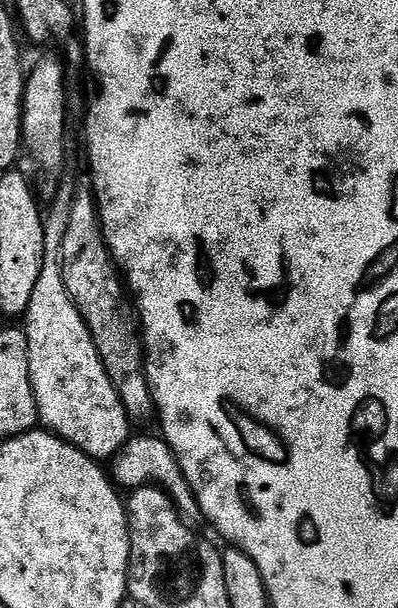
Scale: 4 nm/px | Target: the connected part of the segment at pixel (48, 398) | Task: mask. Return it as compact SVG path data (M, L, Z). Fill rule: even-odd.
M66 178L59 182L50 210L43 217L44 226L44 262L41 264L40 276L32 290L31 301L24 317L24 331L28 342L29 376L34 397L38 406L39 423L55 436L76 446L86 456L99 462L109 461L115 453L126 444L132 434L132 422L127 418L123 403L112 386L111 379L100 362L99 352L92 342L90 331L83 322L82 315L76 310L71 296L64 286L61 266L61 248L71 222L72 206L78 195L75 182Z

